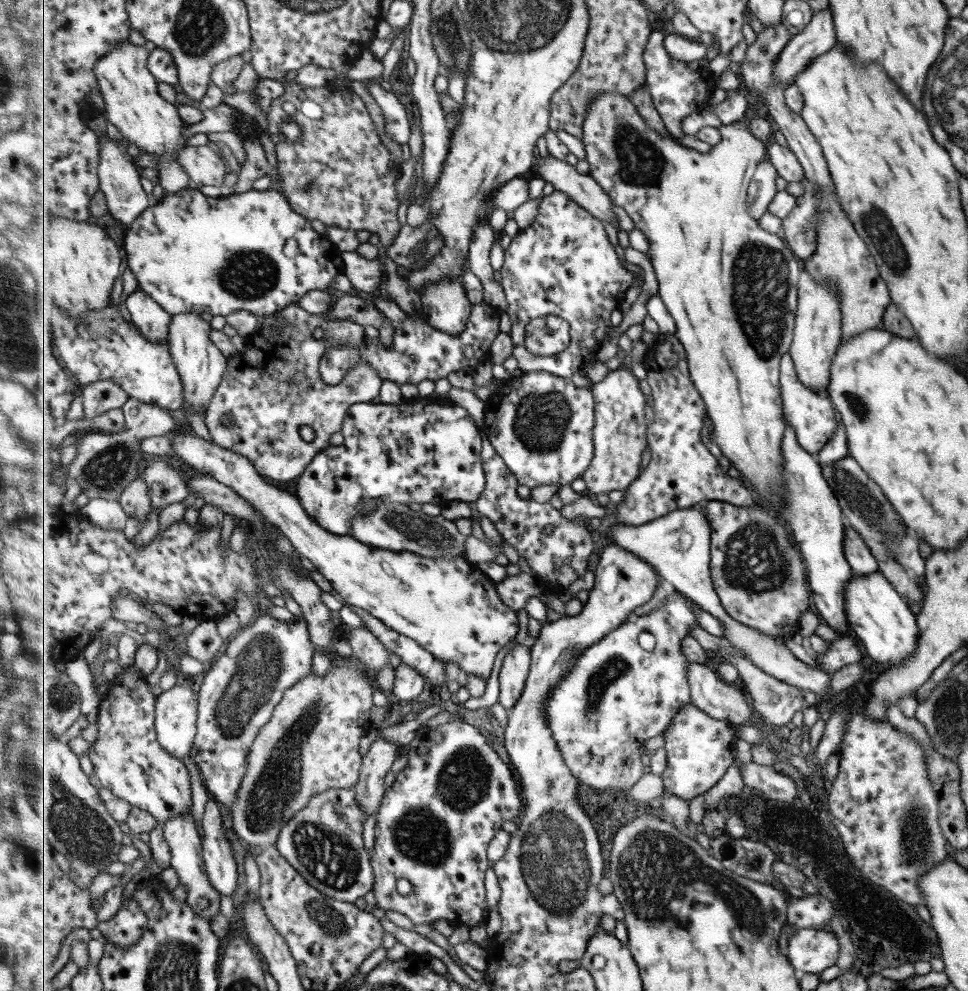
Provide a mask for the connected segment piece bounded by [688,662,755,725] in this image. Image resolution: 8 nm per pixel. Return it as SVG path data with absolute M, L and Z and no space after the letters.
M692 662L688 666L692 703L716 718L745 725L755 713L752 701L742 685L724 681L703 663Z

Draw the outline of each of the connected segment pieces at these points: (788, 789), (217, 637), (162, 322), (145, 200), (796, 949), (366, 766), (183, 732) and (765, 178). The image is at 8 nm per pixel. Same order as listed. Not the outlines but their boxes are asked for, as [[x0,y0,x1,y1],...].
[[740,761,797,806],[188,620,227,662],[125,289,172,343],[98,133,153,226],[788,929,839,974],[356,735,399,816],[156,684,198,760],[748,159,779,220]]

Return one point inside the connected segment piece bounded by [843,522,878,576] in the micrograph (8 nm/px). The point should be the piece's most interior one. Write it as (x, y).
(860, 559)

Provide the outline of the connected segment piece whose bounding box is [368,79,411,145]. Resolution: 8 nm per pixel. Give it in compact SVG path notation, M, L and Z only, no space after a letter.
M379 79L373 80L368 88L382 110L386 136L399 145L407 144L409 136L411 136L411 124L409 123L409 116L407 116L407 108L401 104L401 100L393 92L385 90L379 84Z

